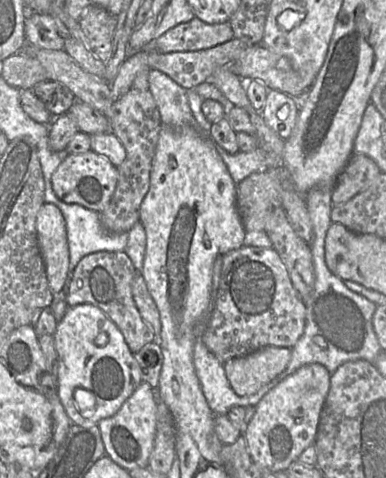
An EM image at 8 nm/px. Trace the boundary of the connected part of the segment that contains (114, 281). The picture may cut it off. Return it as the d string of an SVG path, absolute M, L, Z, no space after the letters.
M96 252L83 257L74 268L64 299L69 307L91 304L100 308L122 332L133 354L155 341L155 334L141 317L132 295L132 282L139 273L123 252Z

